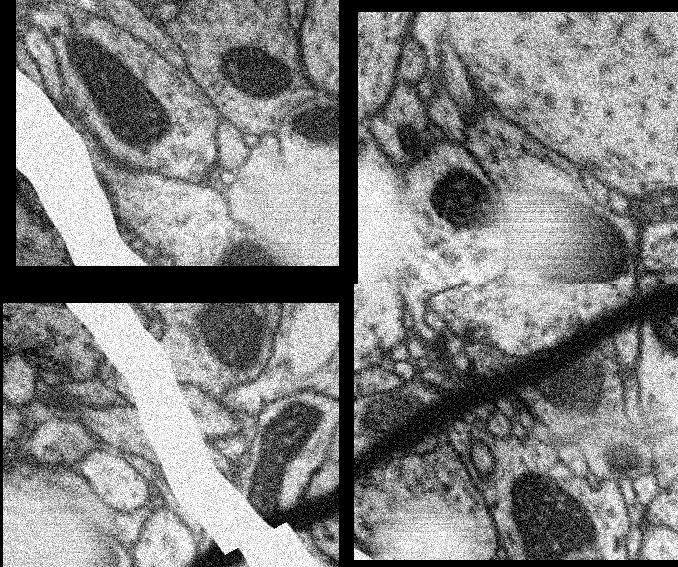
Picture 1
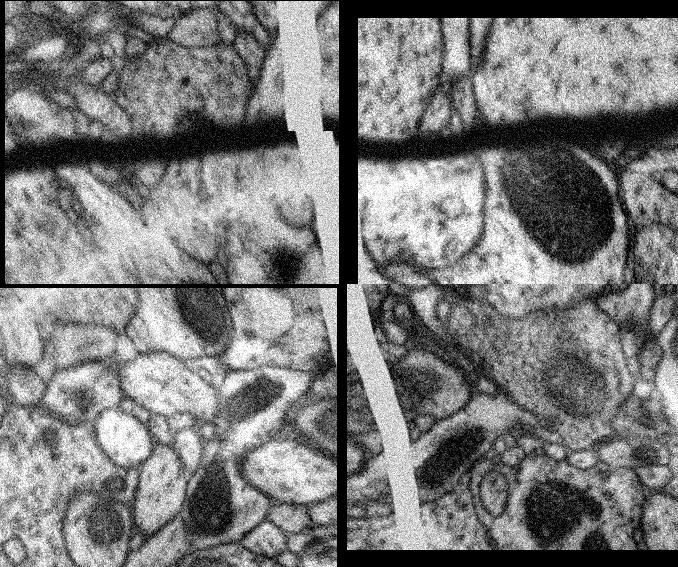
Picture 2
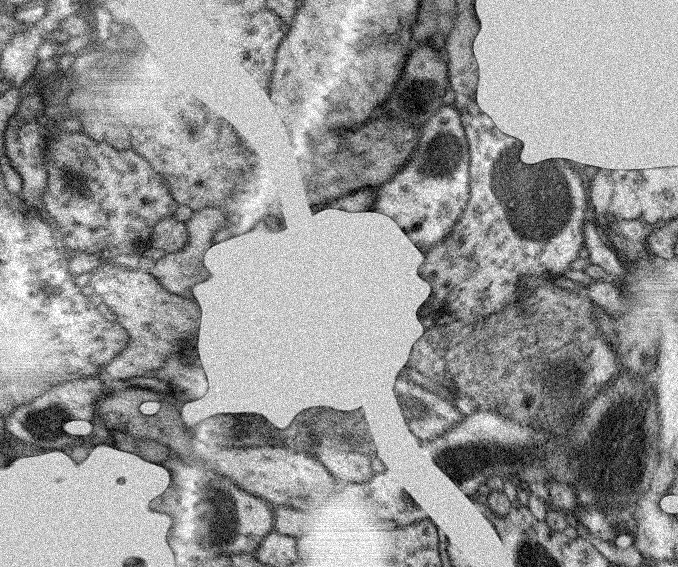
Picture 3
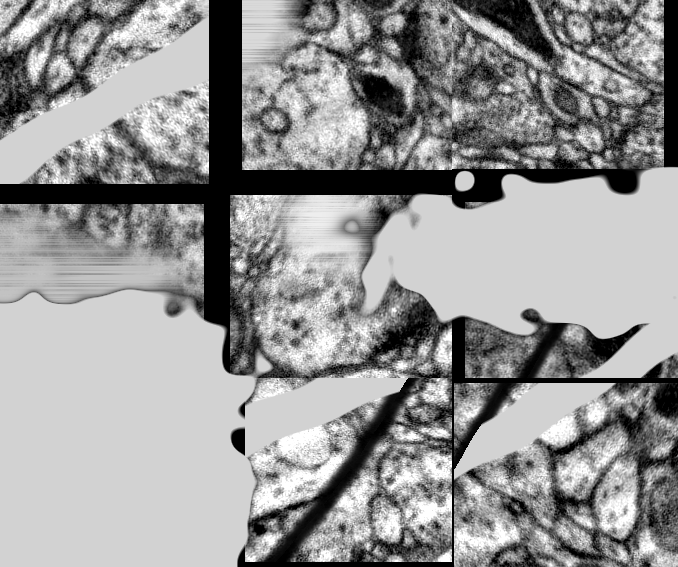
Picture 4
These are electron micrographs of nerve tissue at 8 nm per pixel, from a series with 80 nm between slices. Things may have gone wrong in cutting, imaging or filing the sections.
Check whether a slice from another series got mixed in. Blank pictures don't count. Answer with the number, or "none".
none

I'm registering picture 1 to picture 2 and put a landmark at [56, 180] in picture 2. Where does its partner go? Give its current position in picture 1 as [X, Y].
[133, 210]

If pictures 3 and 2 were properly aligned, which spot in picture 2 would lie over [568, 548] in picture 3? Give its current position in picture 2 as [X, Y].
[593, 477]

